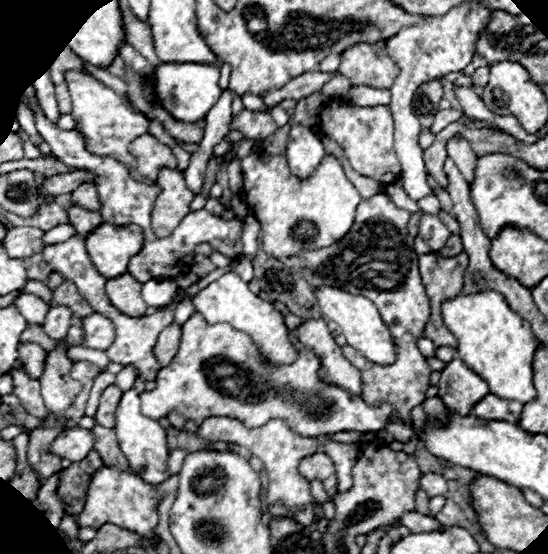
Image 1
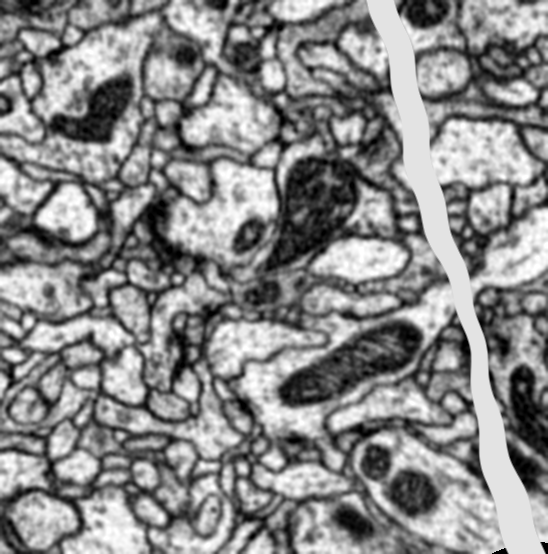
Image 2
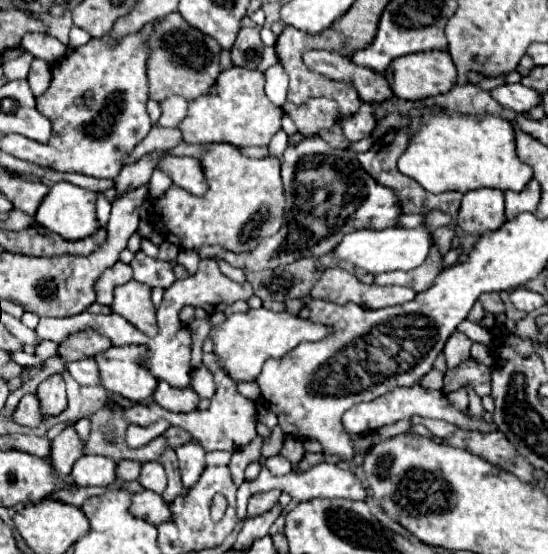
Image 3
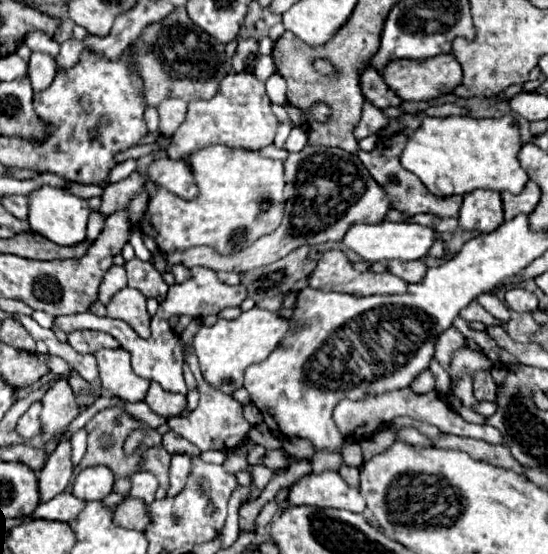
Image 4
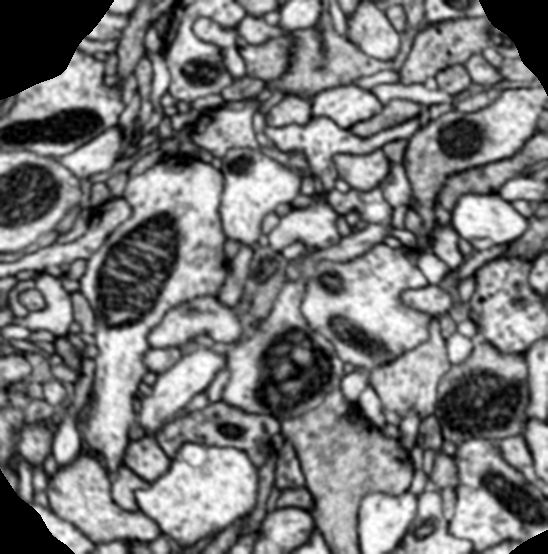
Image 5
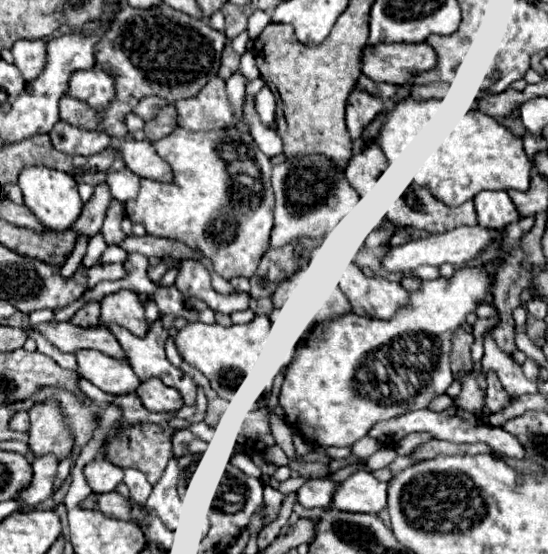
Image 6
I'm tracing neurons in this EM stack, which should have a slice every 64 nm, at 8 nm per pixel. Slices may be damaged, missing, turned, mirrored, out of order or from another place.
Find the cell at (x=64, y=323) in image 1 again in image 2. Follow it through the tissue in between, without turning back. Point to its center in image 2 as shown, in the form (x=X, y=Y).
(x=146, y=473)

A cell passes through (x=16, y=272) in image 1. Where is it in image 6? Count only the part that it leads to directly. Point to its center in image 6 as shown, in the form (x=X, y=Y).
(x=103, y=477)

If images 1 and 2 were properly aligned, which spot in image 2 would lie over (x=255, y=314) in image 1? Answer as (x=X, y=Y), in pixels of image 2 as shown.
(x=266, y=333)

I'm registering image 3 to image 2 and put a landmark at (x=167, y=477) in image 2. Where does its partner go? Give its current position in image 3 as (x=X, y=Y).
(x=178, y=472)

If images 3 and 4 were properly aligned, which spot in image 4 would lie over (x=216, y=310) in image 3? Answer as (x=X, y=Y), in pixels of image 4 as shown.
(x=206, y=313)

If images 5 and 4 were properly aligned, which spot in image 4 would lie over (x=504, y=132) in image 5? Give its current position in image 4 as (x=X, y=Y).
(x=0, y=273)

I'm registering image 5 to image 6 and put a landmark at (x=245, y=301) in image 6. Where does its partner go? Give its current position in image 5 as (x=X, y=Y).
(x=270, y=238)

